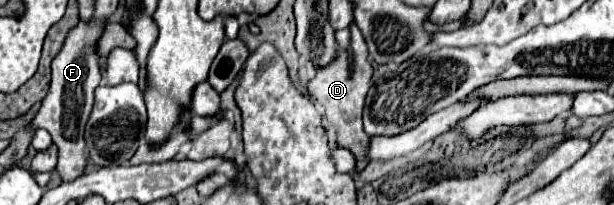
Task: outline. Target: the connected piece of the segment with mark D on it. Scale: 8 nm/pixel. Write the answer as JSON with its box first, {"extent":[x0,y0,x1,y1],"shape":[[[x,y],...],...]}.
{"extent":[308,25,372,171],"shape":[[[350,25],[352,29],[352,51],[354,51],[354,67],[348,67],[348,53],[340,51],[338,57],[324,67],[324,71],[316,71],[316,75],[308,84],[308,91],[326,109],[326,119],[332,121],[338,127],[338,145],[352,151],[356,157],[356,169],[362,171],[370,159],[368,159],[368,149],[370,149],[370,139],[364,135],[362,129],[362,107],[366,93],[370,89],[370,77],[372,77],[372,67],[368,63],[368,49],[364,43],[364,37],[360,35],[360,29],[356,25]]]}

